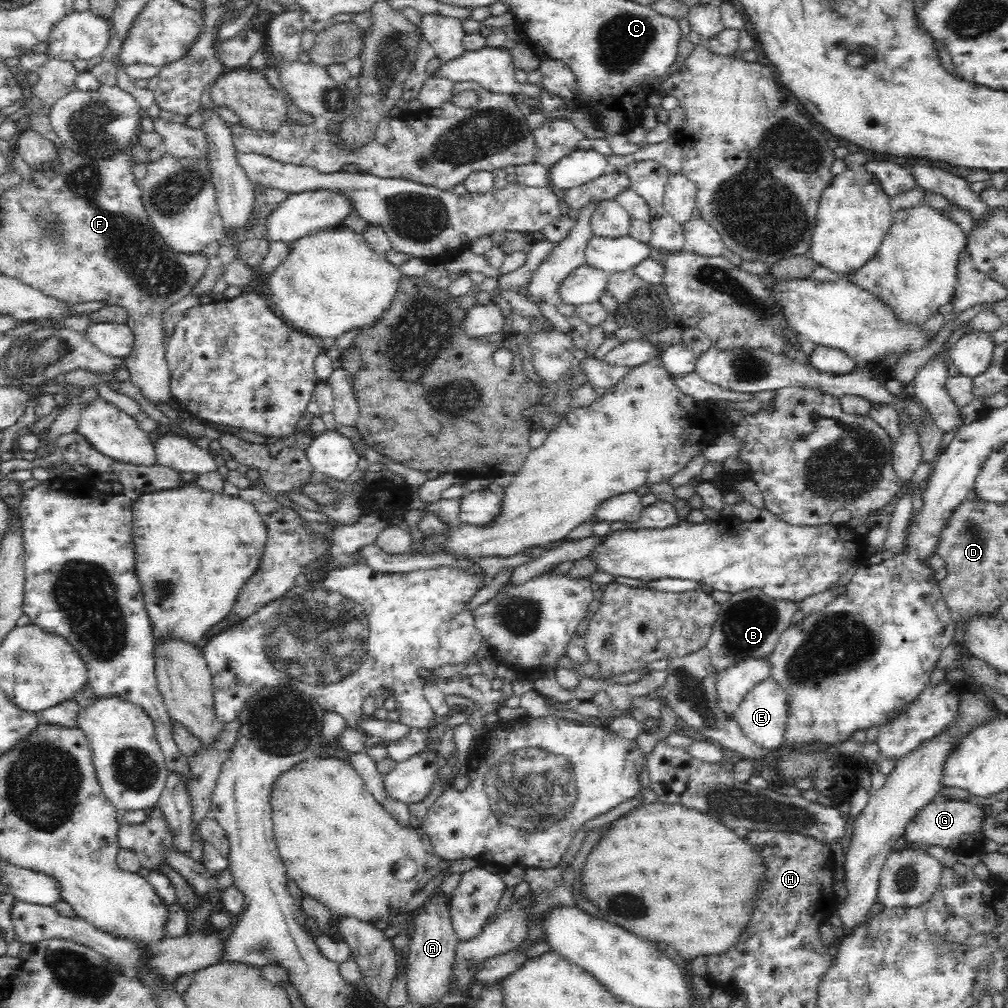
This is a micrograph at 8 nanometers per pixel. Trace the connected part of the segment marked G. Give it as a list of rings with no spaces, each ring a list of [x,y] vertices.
[[[938,792],[932,802],[922,806],[913,820],[910,820],[903,838],[909,845],[920,849],[941,846],[958,854],[977,853],[982,851],[987,841],[983,833],[987,815],[982,810],[981,805],[970,804],[966,800],[953,800]]]

